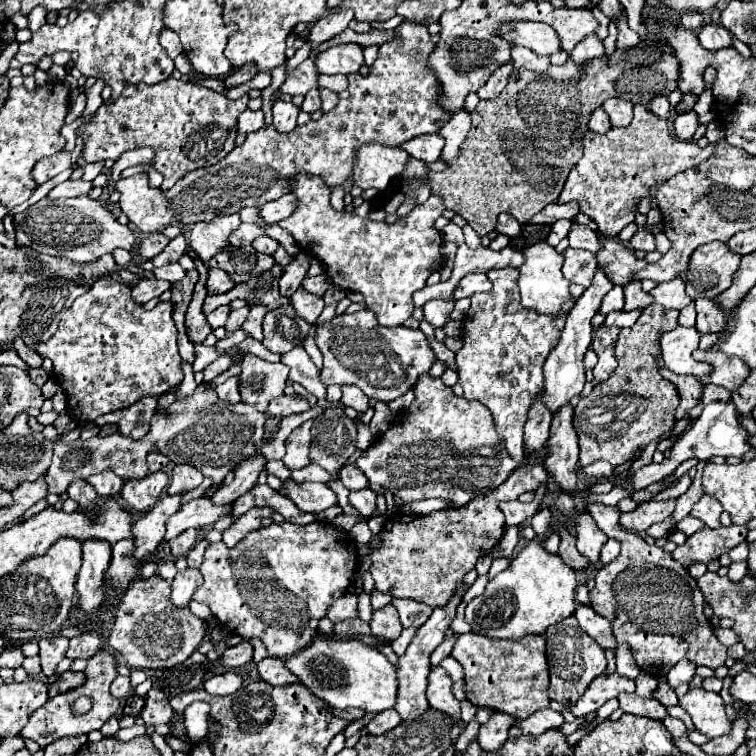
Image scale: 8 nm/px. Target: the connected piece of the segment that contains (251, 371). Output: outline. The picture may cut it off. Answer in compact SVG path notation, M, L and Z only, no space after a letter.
M245 354L243 372L239 376L241 402L255 406L267 416L267 406L273 398L281 396L287 386L287 366L281 362L267 362L259 356Z

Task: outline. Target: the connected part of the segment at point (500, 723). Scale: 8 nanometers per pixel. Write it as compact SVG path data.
M495 712L487 724L481 724L477 742L483 750L491 752L497 750L505 740L507 740L507 730L513 726L513 716L507 716L503 712Z

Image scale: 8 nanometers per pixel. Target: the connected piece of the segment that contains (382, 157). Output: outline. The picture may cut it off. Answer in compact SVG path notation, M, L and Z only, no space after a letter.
M365 144L357 150L359 162L355 164L355 182L359 188L377 188L387 190L387 186L401 178L407 168L409 154L401 148L383 146L383 144Z

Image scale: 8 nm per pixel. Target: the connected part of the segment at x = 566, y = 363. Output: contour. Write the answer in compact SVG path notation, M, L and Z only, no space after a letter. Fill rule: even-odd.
M597 268L593 284L583 292L583 296L575 302L573 310L567 314L567 322L565 328L561 332L561 340L555 346L555 350L551 352L551 356L545 362L543 368L543 376L545 376L545 392L543 392L543 404L555 414L561 406L569 404L573 396L577 396L583 386L585 386L585 368L583 368L583 356L591 344L593 338L593 326L591 326L591 318L599 312L599 304L603 300L603 296L613 288L615 284L611 282L611 278L605 274L603 268Z

